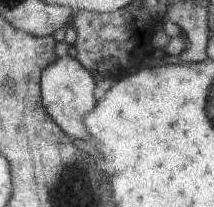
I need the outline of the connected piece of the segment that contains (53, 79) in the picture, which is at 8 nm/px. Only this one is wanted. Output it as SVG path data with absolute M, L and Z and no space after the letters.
M69 56L59 57L55 62L47 65L40 74L40 97L43 108L48 112L57 126L71 138L80 138L86 142L91 142L87 129L82 121L82 116L93 110L96 103L94 96L96 80L89 74L81 63Z

